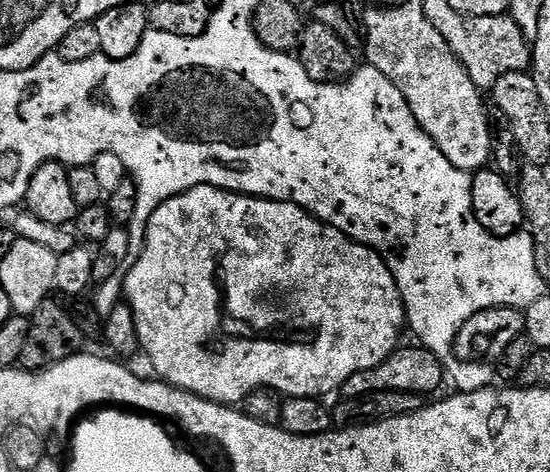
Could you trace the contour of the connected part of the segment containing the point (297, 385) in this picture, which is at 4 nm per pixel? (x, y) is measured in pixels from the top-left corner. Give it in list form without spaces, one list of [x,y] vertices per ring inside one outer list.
[[[196,186],[192,190],[187,190],[184,194],[174,196],[170,200],[166,200],[156,209],[154,216],[150,216],[148,227],[144,233],[144,247],[135,255],[134,261],[127,267],[127,278],[124,282],[123,293],[128,296],[126,304],[134,312],[134,320],[138,328],[138,336],[140,337],[140,345],[143,353],[148,353],[148,358],[152,361],[152,366],[156,369],[155,377],[157,379],[169,382],[171,386],[182,388],[191,394],[202,396],[211,402],[223,402],[225,404],[240,404],[244,399],[256,390],[275,390],[281,396],[289,398],[320,398],[324,394],[332,394],[339,391],[345,384],[346,380],[350,380],[350,376],[354,376],[354,372],[366,372],[366,368],[374,368],[378,364],[382,364],[382,360],[386,360],[401,345],[400,333],[406,330],[406,315],[404,313],[404,301],[400,295],[398,284],[394,280],[394,276],[390,272],[388,263],[384,261],[381,255],[377,254],[370,246],[364,246],[361,242],[354,242],[351,238],[338,232],[338,228],[328,226],[325,222],[319,222],[312,214],[307,214],[300,206],[294,205],[293,202],[271,202],[268,198],[253,198],[242,194],[234,194],[230,190],[219,190],[213,186]]]

